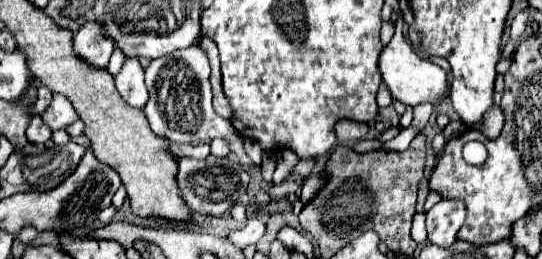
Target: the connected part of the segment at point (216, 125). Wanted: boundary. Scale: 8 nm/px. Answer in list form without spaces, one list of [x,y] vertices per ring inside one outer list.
[[[191,46],[187,50],[177,50],[175,54],[161,56],[149,62],[145,68],[145,84],[149,90],[149,100],[143,108],[151,128],[159,136],[167,136],[177,144],[199,144],[211,142],[215,138],[223,138],[229,142],[229,148],[238,156],[244,165],[254,165],[243,146],[243,138],[231,126],[229,120],[223,120],[215,114],[211,106],[211,84],[209,84],[209,60],[203,56],[199,46]]]

